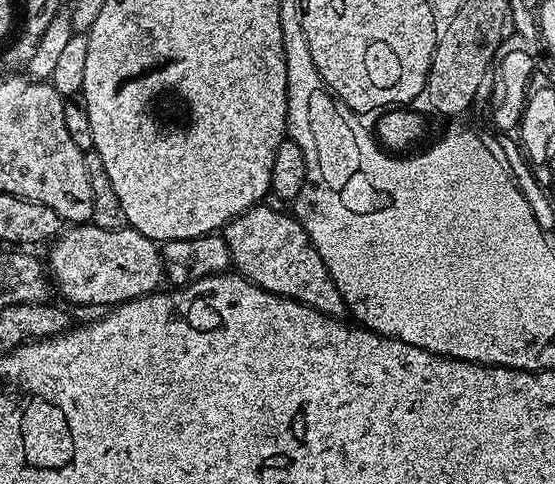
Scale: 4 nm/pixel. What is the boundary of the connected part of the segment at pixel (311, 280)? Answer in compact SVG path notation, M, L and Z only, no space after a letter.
M261 202L224 225L222 235L232 255L231 267L245 280L251 280L267 292L296 300L320 312L343 313L344 299L330 278L330 270L326 270L326 262L322 262L300 221L295 215L288 213L287 216L266 205Z

